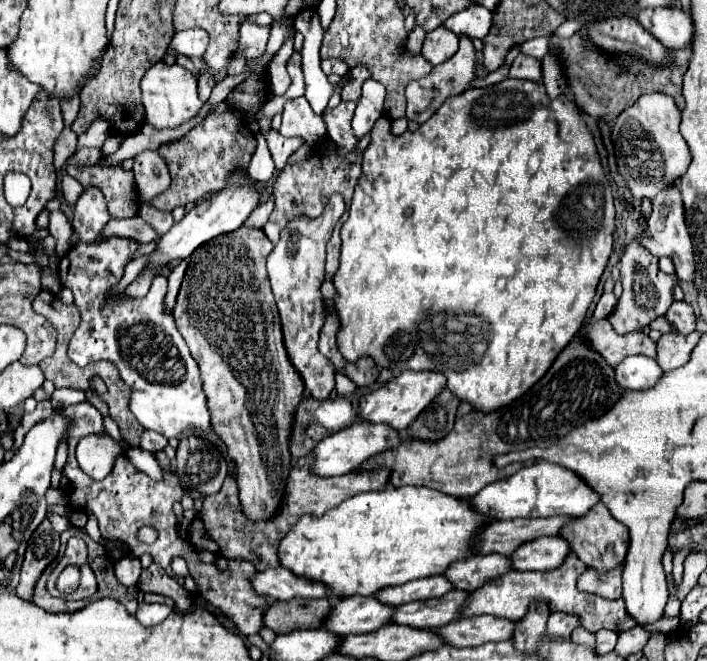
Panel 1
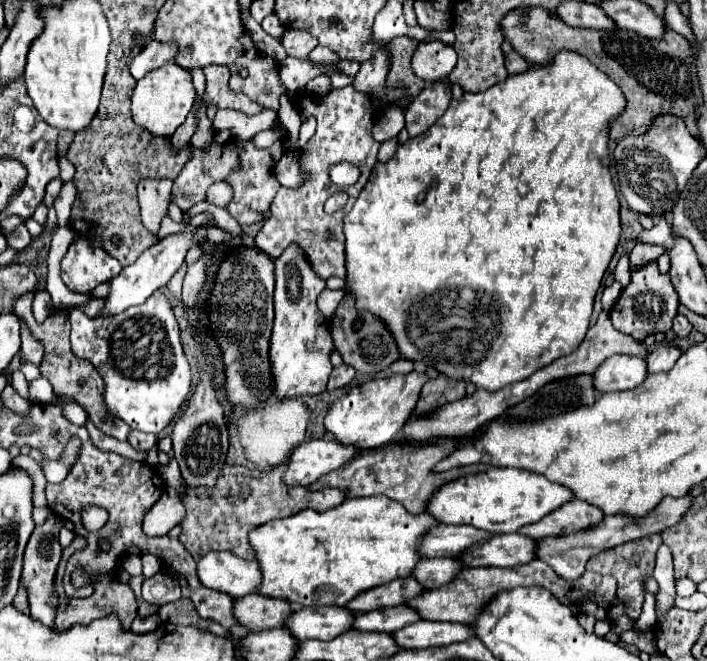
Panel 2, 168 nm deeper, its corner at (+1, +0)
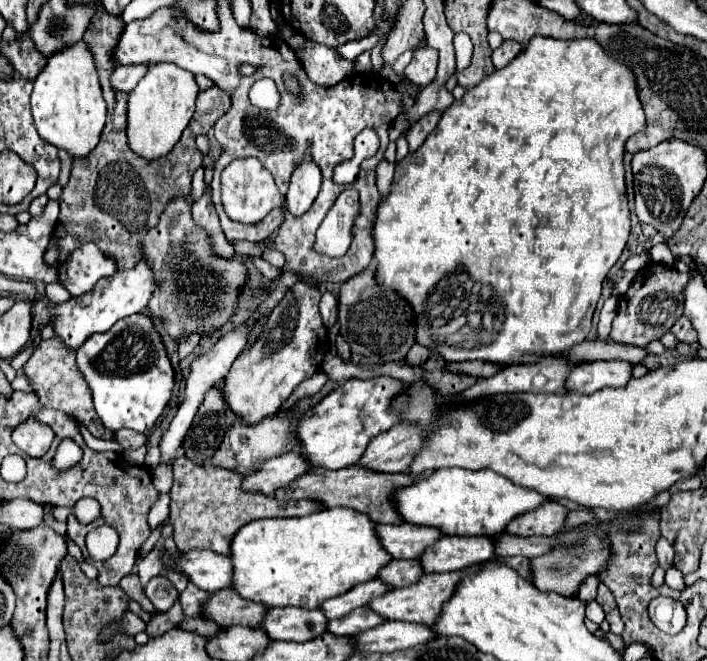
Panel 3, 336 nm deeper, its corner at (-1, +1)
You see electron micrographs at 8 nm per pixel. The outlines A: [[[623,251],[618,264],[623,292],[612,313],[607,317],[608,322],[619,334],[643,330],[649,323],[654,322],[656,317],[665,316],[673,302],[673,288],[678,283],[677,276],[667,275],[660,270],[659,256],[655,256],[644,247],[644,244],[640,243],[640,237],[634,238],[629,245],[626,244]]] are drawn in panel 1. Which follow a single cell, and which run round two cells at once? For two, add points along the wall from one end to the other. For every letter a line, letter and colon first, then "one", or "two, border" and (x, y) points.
A: one

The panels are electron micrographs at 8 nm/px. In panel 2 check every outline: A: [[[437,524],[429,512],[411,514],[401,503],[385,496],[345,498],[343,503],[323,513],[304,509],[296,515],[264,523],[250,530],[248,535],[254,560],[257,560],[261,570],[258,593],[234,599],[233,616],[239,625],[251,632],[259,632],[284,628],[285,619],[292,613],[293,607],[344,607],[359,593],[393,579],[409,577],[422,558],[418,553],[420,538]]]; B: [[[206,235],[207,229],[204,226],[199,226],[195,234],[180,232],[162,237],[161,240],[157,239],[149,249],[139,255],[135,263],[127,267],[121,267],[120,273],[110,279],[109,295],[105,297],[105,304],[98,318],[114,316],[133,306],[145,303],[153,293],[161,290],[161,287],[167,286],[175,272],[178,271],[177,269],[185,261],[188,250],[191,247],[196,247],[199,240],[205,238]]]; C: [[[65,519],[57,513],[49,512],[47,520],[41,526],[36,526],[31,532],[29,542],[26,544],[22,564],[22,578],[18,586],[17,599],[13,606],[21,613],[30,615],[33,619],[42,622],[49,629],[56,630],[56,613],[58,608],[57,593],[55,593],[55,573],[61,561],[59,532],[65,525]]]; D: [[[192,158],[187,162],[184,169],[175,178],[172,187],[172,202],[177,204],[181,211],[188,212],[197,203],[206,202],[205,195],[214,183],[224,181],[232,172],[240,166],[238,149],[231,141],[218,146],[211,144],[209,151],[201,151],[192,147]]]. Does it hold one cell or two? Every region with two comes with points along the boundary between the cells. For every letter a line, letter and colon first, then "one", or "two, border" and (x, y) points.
A: two, border (258, 592), (264, 596), (284, 598), (293, 606)
B: one
C: two, border (21, 580), (27, 591), (30, 614)
D: one

